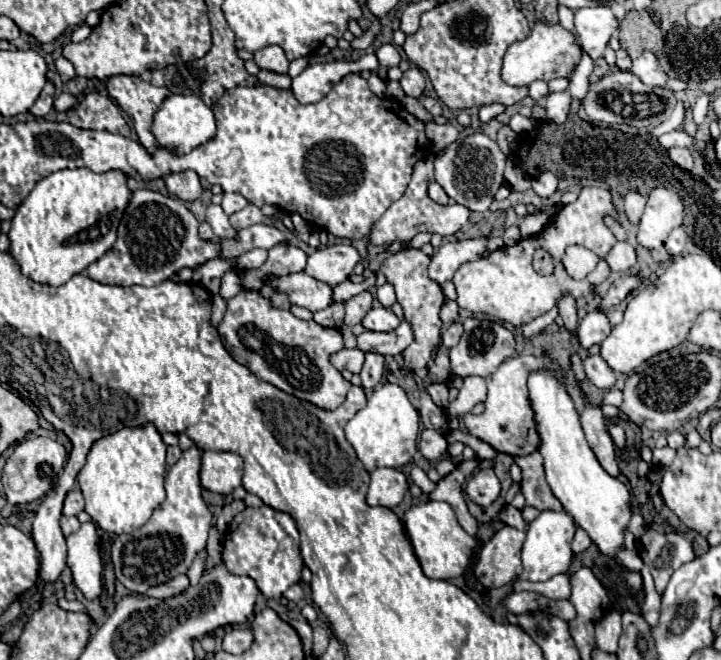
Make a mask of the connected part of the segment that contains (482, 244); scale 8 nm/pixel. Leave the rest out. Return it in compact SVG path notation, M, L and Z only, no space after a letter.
M476 237L476 239L462 239L462 241L448 241L442 243L436 253L432 255L432 263L428 267L430 279L436 283L450 281L460 265L468 261L476 261L482 257L488 257L488 237Z

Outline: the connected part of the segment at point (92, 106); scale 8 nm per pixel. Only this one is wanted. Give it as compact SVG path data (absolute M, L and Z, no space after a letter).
M98 91L88 93L80 107L66 113L64 119L80 129L106 129L110 133L122 133L124 137L130 137L132 131L122 117L120 107L108 95L102 95Z

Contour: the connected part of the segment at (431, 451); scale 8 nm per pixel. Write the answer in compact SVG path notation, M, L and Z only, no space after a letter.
M424 429L422 435L420 435L418 449L420 449L420 453L422 453L426 459L438 461L438 459L446 453L448 443L446 443L444 435L440 435L438 431L434 431L434 429Z

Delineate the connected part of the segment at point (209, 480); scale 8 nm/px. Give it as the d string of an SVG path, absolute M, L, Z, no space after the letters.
M202 451L200 485L212 493L232 493L242 481L242 457L228 451Z

